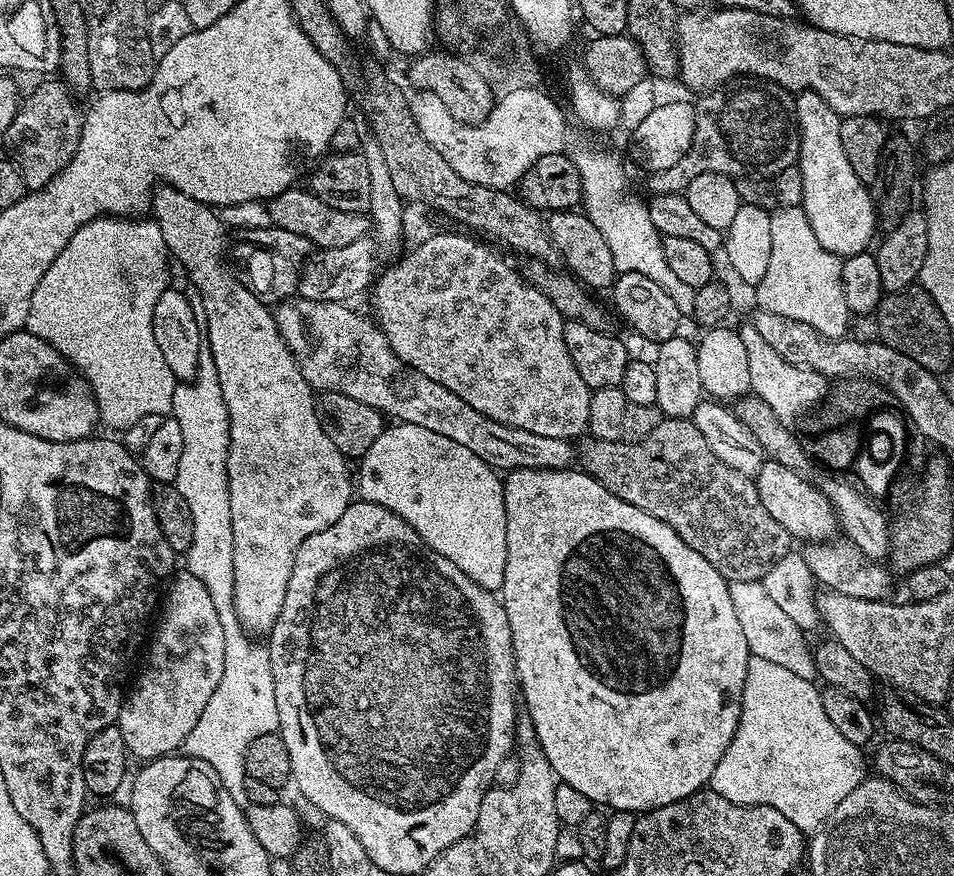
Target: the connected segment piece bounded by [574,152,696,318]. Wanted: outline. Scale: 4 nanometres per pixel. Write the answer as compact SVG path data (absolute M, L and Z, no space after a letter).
M582 152L574 158L579 171L582 208L586 216L607 238L616 270L646 274L665 288L678 305L681 317L690 318L694 312L696 289L682 282L678 274L670 270L665 260L663 241L650 221L647 207L623 198L624 174L616 157L604 152Z

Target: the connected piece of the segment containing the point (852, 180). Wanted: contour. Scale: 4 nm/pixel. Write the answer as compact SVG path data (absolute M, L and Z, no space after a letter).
M803 91L795 97L794 124L800 127L798 167L802 180L802 211L814 230L814 238L837 258L853 256L869 247L878 229L874 196L854 174L840 137L841 116L817 92Z

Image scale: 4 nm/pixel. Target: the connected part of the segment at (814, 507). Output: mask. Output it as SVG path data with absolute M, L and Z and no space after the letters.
M771 458L765 459L760 465L754 479L758 498L762 498L762 506L766 506L766 511L773 516L774 522L778 522L788 531L789 537L828 538L833 535L832 531L837 531L836 511L811 479L800 476Z

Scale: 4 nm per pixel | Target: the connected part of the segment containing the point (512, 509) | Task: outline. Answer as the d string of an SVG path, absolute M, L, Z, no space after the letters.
M514 468L503 477L504 485L504 505L506 506L506 574L504 575L504 586L502 597L504 596L504 612L508 615L508 628L512 631L512 652L516 655L516 672L520 675L520 688L524 691L524 700L528 703L526 715L531 720L536 731L536 741L540 743L540 748L546 754L550 766L556 771L557 777L563 783L574 786L586 798L591 800L593 805L604 806L600 804L609 804L609 809L619 810L621 812L631 812L633 814L644 814L654 808L661 808L667 804L673 804L679 800L685 800L688 796L693 796L701 791L709 783L714 774L715 767L723 755L726 754L731 740L739 726L740 705L743 702L743 688L747 676L747 664L750 657L747 640L743 636L742 627L739 626L738 617L734 612L734 602L730 598L729 581L721 576L702 554L690 550L670 526L658 522L650 514L622 502L614 494L610 494L601 486L593 476L588 475L583 470L561 470L559 468Z

